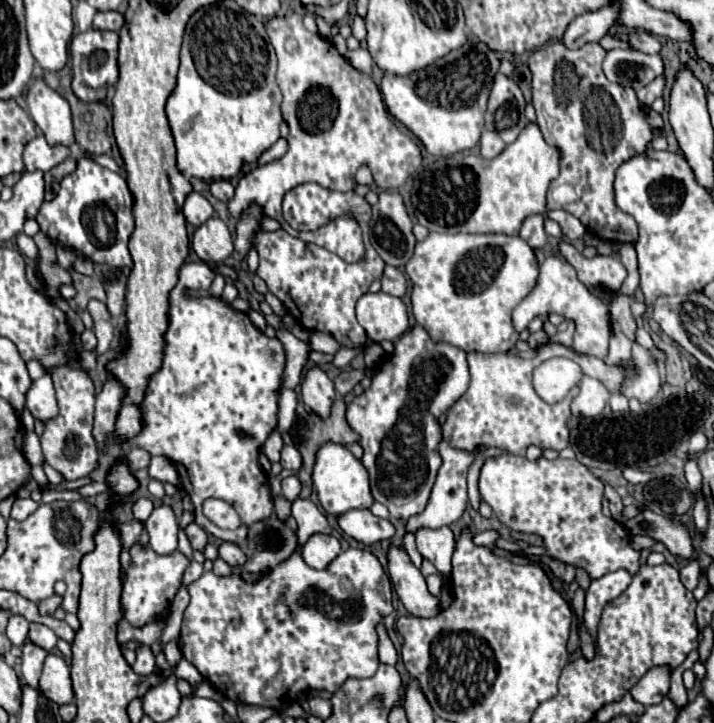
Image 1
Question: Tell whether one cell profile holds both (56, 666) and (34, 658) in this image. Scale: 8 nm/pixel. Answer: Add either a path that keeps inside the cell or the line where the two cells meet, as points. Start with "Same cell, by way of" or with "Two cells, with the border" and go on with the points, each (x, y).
Two cells, with the border (39, 688), (39, 680), (43, 671), (44, 661), (46, 660), (46, 657), (49, 655), (49, 652)

